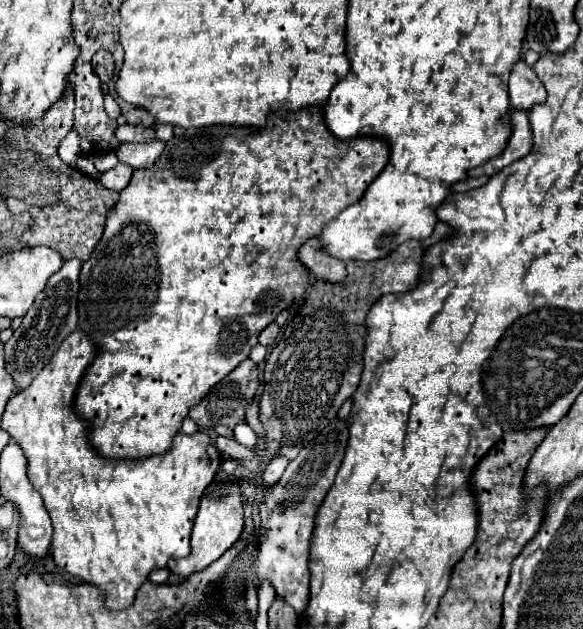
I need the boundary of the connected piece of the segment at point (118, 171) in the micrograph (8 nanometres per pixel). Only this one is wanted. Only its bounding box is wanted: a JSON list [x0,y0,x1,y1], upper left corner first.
[100,162,134,192]

